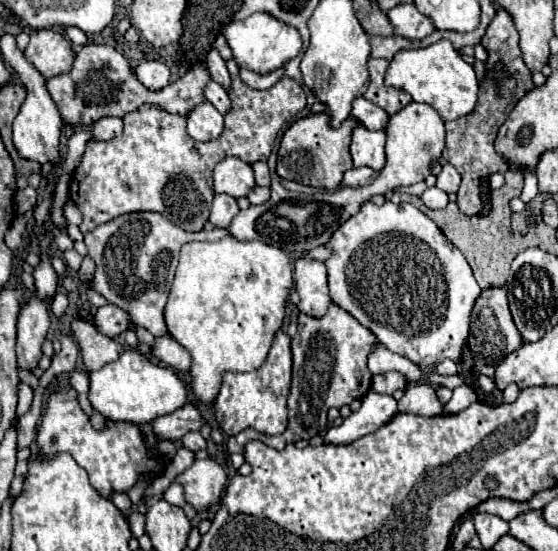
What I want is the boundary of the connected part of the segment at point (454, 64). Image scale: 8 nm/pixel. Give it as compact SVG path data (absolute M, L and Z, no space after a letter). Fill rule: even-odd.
M440 40L420 50L398 52L390 62L386 84L396 90L408 92L414 102L430 104L442 120L456 120L470 114L474 110L478 94L478 80L472 64L466 64L448 40Z

